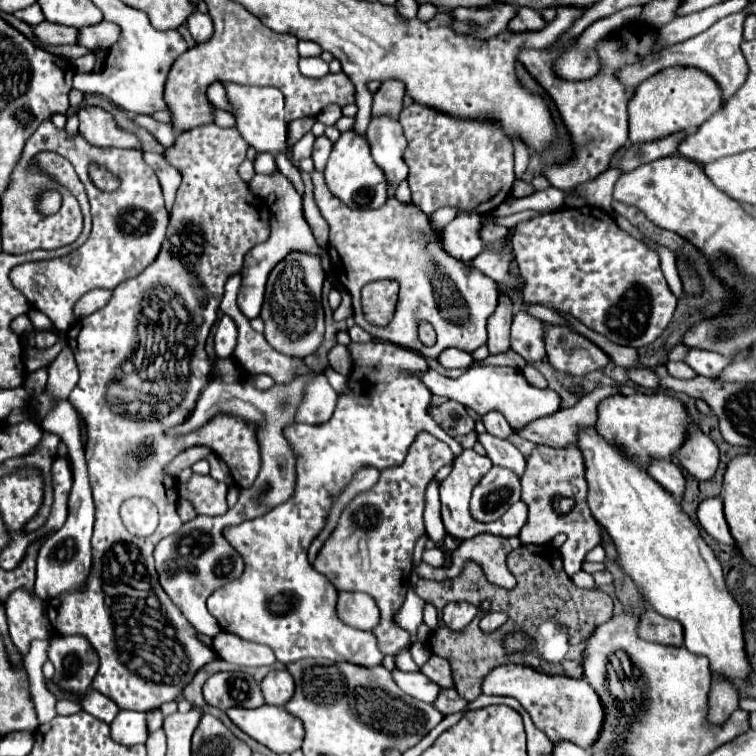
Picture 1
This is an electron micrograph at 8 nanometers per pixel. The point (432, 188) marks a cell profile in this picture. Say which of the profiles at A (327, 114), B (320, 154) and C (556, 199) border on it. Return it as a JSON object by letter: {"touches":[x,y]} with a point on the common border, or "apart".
{"A":"apart","B":"apart","C":{"touches":[498,207]}}

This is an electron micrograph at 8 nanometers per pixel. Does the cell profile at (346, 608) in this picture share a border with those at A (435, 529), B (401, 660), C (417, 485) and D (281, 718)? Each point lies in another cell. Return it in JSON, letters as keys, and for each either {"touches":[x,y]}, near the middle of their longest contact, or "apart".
{"A":"apart","B":"apart","C":{"touches":[371,597]},"D":"apart"}

